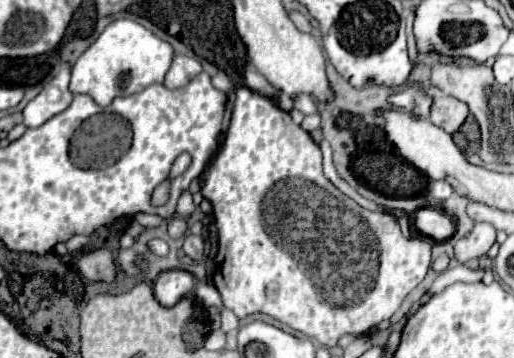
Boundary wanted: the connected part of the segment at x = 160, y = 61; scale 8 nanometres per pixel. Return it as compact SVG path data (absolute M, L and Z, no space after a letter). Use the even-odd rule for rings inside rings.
M126 18L114 20L72 66L70 92L88 94L92 100L96 100L96 104L110 106L118 96L132 96L150 84L162 82L172 64L172 58L174 48L166 40L160 40L156 34L148 32L148 28L142 24Z

